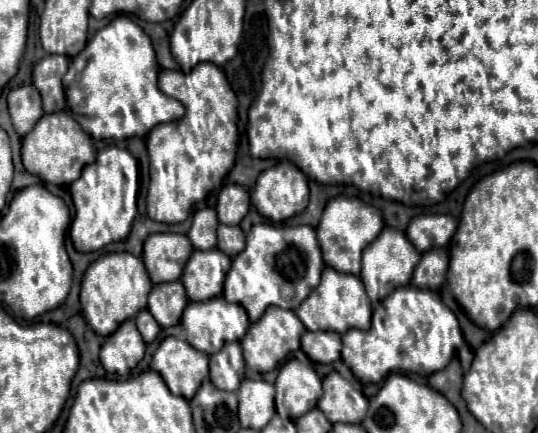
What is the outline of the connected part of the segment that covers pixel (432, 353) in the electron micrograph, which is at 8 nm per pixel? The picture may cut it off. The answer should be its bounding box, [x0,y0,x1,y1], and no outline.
[343,285,463,383]

